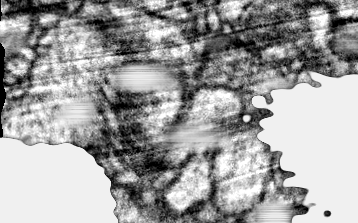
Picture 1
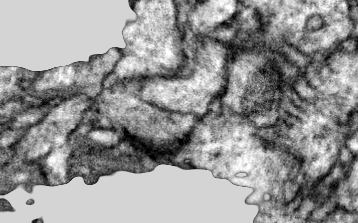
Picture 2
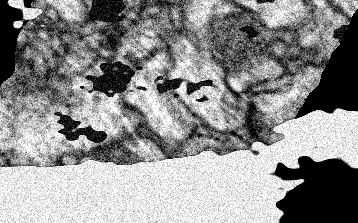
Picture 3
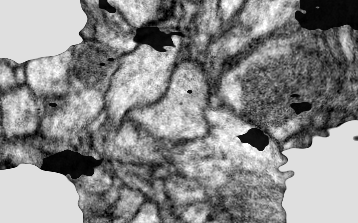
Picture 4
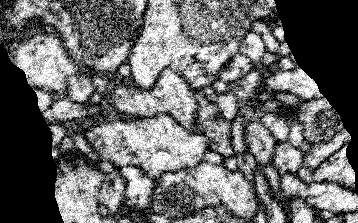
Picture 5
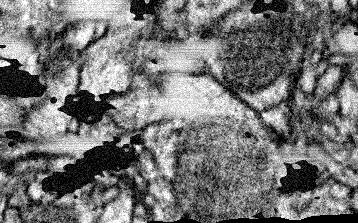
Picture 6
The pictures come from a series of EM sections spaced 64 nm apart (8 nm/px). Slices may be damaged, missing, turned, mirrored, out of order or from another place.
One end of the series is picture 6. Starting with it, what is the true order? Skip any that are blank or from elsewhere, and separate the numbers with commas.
6, 5, 4, 3, 2, 1

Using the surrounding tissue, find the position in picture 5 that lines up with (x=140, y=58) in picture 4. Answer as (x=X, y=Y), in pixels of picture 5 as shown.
(x=140, y=154)

